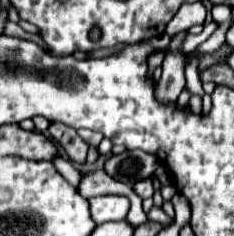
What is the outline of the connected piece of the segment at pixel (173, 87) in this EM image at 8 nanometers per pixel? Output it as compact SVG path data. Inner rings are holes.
M186 33L176 35L170 41L170 53L164 57L162 63L162 77L158 79L156 87L154 87L154 99L158 103L176 103L178 95L182 93L186 79L184 79L184 55L178 53L182 41L184 41Z

